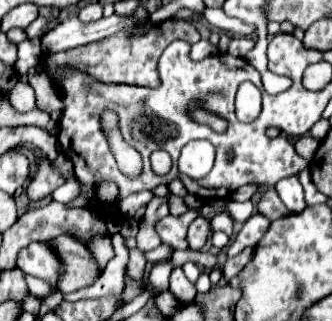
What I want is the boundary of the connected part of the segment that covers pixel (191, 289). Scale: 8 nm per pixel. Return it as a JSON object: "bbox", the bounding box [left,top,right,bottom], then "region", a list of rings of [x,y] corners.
{"bbox":[170,267,196,305],"region":[[[174,267],[170,275],[170,291],[182,305],[190,305],[196,299],[196,287],[186,279],[182,267]]]}

